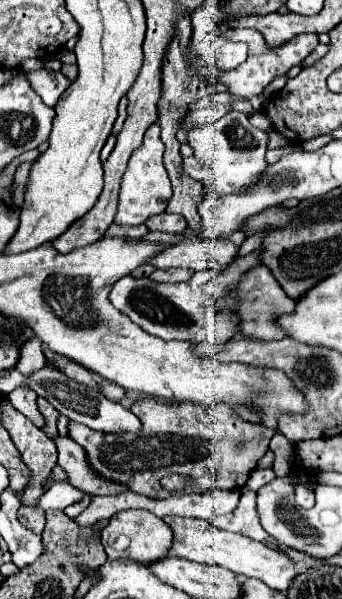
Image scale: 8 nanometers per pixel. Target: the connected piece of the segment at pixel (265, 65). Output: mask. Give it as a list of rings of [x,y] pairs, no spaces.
[[[232,29],[232,31],[226,31],[226,35],[230,35],[230,39],[238,39],[248,45],[248,59],[240,67],[236,67],[234,71],[226,71],[226,75],[222,75],[222,79],[220,79],[220,83],[228,85],[230,93],[246,95],[246,97],[260,95],[272,83],[274,77],[286,75],[290,67],[302,63],[312,53],[312,49],[318,45],[316,35],[298,35],[278,49],[266,49],[264,37],[256,29]]]

